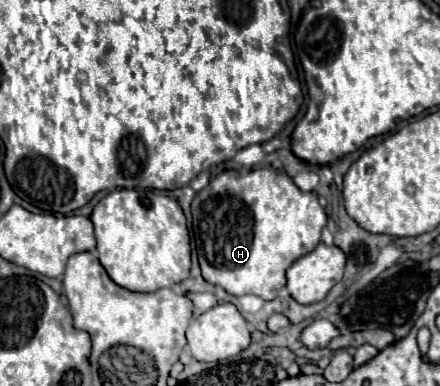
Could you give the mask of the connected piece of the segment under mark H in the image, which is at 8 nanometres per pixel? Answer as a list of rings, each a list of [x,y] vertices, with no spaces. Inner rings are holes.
[[[272,166],[246,172],[226,170],[200,190],[192,200],[192,234],[198,250],[198,262],[206,282],[222,286],[232,296],[254,294],[262,300],[274,300],[286,286],[286,270],[304,254],[310,254],[320,242],[334,245],[334,234],[328,230],[328,214],[318,204],[314,192],[300,192],[292,178],[274,172]]]

